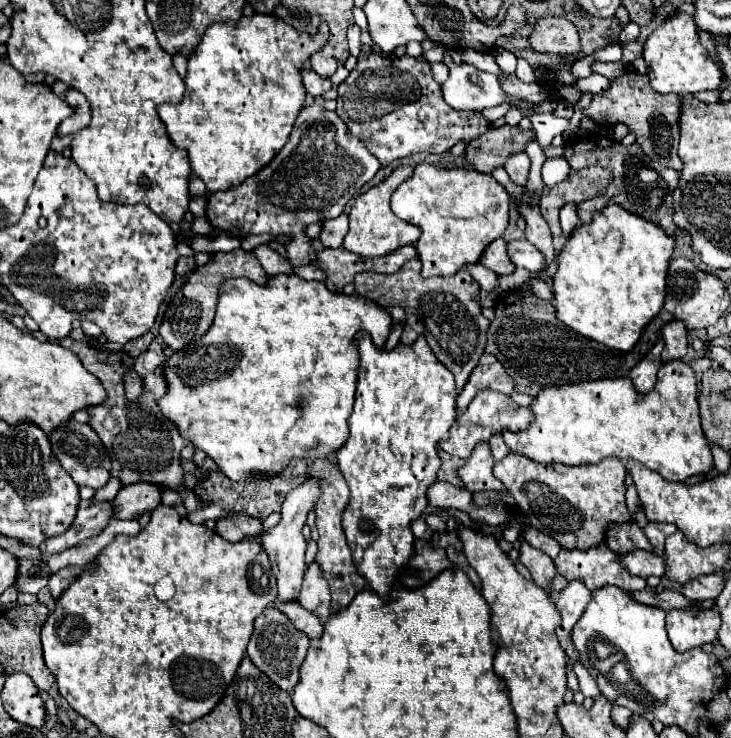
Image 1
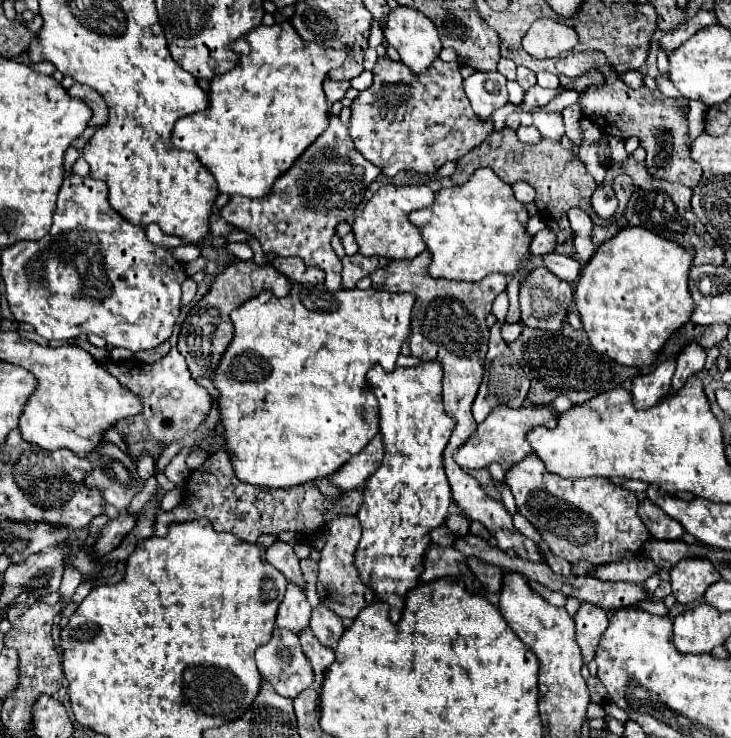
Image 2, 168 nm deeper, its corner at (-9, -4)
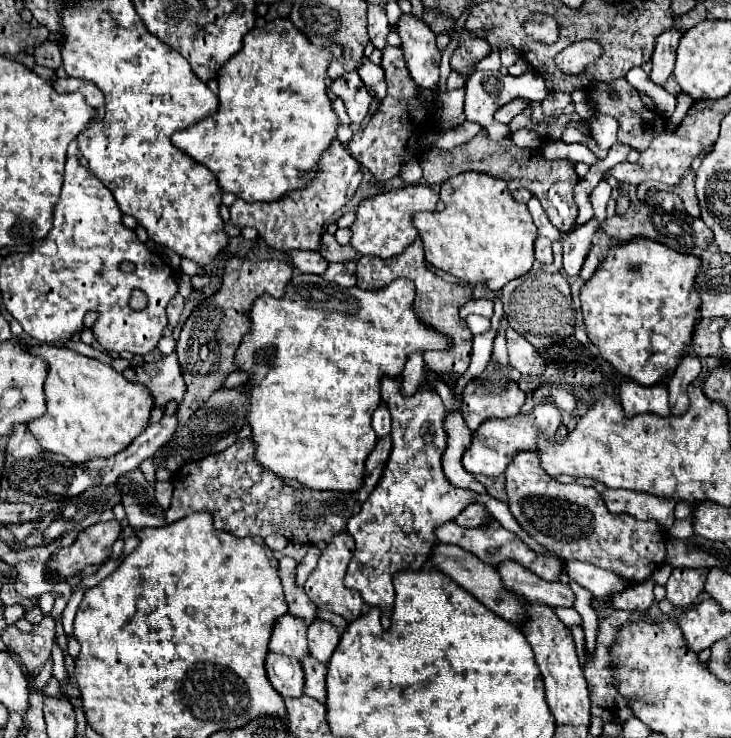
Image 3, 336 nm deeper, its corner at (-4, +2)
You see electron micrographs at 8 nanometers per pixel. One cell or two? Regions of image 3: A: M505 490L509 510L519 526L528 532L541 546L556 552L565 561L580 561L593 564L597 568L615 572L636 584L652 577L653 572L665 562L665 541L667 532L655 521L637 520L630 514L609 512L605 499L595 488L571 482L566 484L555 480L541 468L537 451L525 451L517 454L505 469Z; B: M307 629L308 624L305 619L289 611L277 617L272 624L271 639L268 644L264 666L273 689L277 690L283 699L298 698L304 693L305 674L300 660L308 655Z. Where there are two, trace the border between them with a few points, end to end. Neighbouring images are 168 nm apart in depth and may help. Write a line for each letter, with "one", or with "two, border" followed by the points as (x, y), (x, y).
A: one
B: two, border (268, 651), (285, 653), (299, 661)

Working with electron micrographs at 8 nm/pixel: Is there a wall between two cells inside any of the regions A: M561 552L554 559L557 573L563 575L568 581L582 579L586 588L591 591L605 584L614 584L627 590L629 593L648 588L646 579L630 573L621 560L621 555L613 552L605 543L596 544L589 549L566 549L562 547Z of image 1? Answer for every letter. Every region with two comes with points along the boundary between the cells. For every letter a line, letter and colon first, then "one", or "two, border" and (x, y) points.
A: one

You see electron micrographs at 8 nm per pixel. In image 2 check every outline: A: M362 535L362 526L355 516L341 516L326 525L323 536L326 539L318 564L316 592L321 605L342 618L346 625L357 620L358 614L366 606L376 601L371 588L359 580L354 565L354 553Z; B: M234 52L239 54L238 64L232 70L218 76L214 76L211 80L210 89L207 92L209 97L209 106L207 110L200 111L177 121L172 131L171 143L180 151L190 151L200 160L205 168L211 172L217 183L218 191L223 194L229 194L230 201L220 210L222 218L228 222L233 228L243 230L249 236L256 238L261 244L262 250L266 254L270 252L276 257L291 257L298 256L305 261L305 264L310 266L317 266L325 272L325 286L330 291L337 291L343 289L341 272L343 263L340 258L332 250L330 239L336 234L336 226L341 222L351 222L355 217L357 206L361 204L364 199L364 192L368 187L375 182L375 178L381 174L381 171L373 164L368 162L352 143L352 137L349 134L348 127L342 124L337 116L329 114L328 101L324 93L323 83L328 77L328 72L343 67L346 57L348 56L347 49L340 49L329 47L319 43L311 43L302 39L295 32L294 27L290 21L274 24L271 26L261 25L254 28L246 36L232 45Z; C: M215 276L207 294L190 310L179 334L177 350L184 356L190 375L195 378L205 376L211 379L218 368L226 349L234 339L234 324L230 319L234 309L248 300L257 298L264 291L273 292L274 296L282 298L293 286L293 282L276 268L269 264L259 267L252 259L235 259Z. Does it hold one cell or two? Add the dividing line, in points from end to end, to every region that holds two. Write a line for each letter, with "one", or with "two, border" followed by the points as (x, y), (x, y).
A: one
B: two, border (329, 114), (327, 128), (275, 181), (264, 197), (253, 198), (238, 194), (232, 196)
C: one

